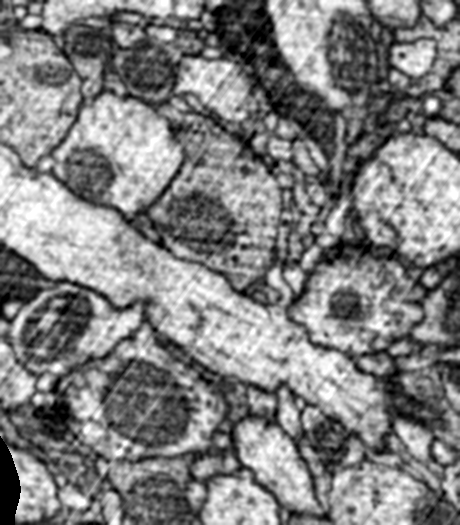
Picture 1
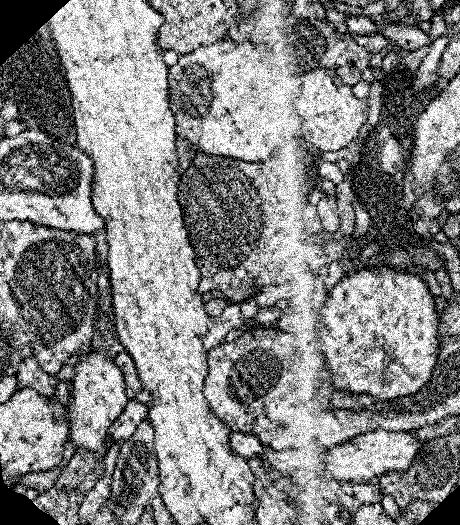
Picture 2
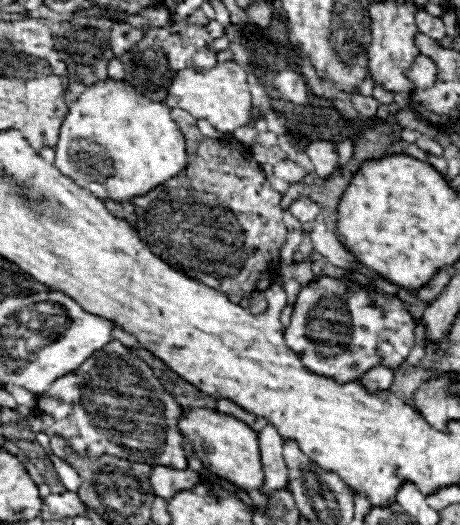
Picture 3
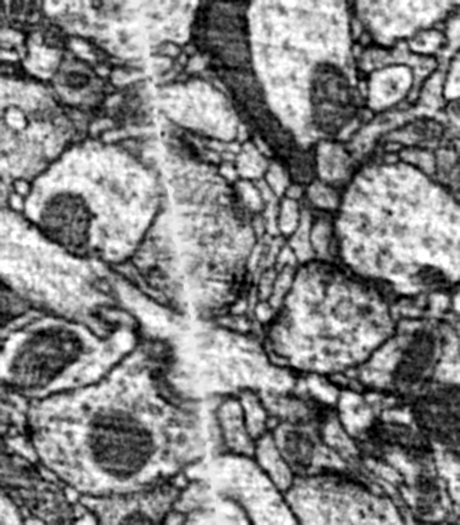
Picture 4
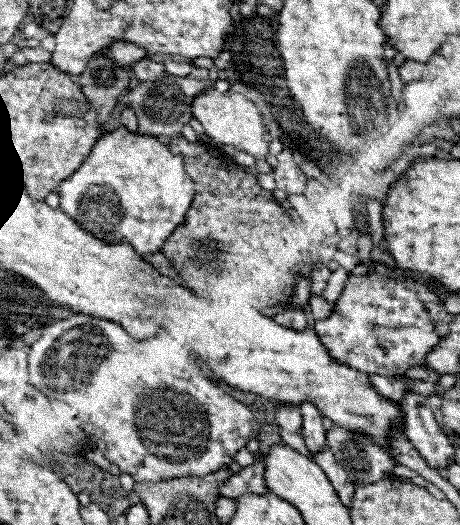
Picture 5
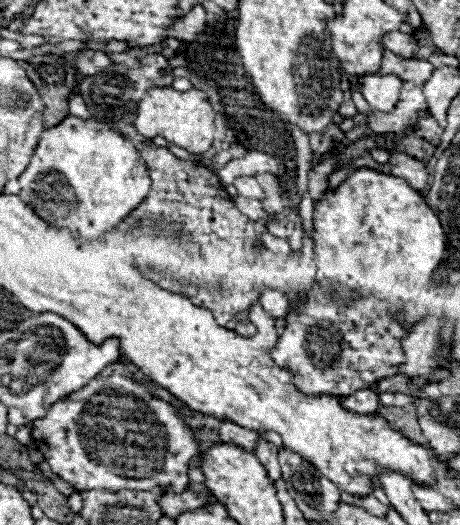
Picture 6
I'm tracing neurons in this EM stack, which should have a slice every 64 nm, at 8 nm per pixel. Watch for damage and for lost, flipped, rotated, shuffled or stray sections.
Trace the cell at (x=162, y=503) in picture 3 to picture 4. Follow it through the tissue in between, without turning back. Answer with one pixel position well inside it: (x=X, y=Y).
(x=174, y=522)

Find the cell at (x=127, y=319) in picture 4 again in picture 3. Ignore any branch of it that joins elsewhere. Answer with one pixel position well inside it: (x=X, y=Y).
(x=31, y=341)

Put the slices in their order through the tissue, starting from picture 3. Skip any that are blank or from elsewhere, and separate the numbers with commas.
3, 2, 6, 1, 5, 4

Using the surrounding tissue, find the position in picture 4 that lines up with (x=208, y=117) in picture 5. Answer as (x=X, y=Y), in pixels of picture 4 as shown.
(x=168, y=104)

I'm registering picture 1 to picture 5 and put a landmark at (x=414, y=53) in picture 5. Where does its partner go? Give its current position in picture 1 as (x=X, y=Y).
(x=402, y=17)

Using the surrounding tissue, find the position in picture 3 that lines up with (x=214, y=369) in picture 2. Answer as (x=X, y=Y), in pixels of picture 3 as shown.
(x=299, y=349)

